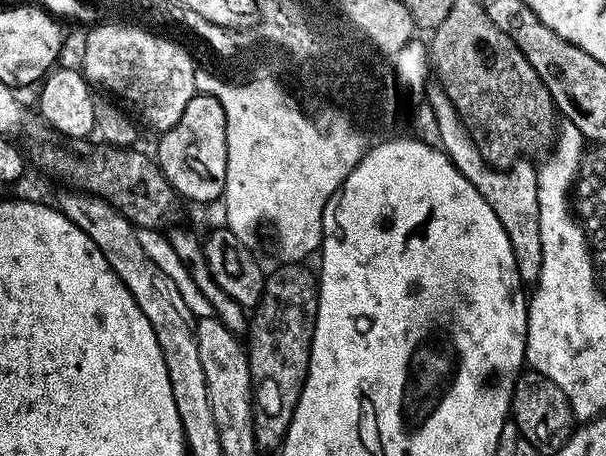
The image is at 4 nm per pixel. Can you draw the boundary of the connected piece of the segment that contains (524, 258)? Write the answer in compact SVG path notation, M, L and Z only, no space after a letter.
M466 133L458 134L445 136L443 143L441 142L442 150L451 164L467 178L469 185L473 185L473 189L477 189L477 193L481 193L481 197L489 201L493 213L497 213L497 221L501 221L501 229L505 229L509 245L513 245L513 257L517 261L520 279L527 285L538 283L541 273L541 217L537 209L539 173L536 164L520 161L506 169L489 167L471 136Z

